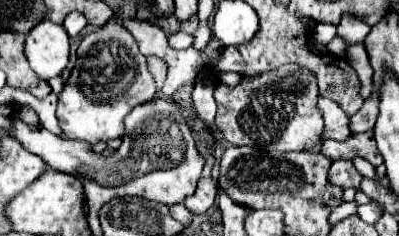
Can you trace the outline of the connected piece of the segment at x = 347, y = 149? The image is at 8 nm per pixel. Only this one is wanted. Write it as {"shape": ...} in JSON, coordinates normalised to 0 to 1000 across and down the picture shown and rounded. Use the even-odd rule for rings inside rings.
{"shape":[[[915,555],[915,564],[900,564],[900,572],[880,572],[865,597],[815,589],[805,648],[815,648],[835,682],[845,682],[845,674],[885,674],[890,657],[900,657],[900,665],[915,665],[940,708],[960,691],[955,657],[950,657],[950,640],[940,623],[935,555]]]}

